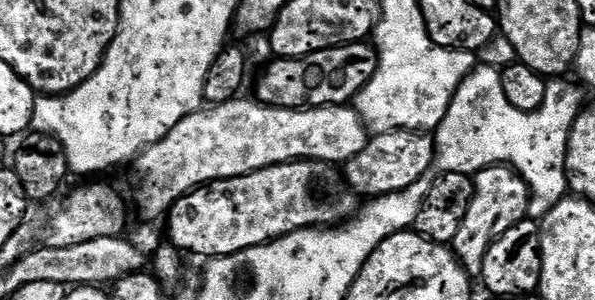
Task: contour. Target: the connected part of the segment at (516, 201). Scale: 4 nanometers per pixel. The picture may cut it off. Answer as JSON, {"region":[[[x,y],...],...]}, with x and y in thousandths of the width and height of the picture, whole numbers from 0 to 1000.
{"region":[[[839,550],[815,557],[795,587],[797,650],[793,680],[787,690],[787,713],[766,777],[760,830],[768,850],[776,890],[792,917],[805,927],[812,897],[813,857],[824,817],[857,760],[864,760],[889,713],[891,633],[887,617],[861,557]]]}

